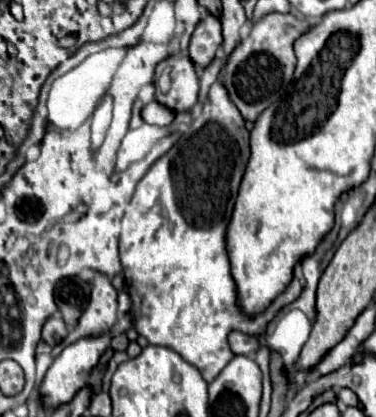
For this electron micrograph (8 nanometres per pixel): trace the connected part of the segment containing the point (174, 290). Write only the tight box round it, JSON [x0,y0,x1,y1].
[119,79,301,381]

